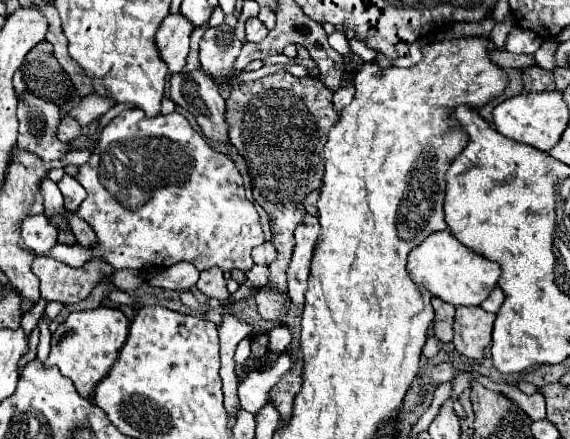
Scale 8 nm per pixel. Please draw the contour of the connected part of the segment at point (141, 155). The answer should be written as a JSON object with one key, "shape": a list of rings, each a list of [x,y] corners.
{"shape":[[[125,109],[103,127],[89,161],[79,167],[75,179],[87,191],[87,199],[81,203],[77,217],[93,227],[97,243],[95,247],[55,245],[49,257],[69,267],[81,267],[97,257],[109,263],[113,271],[143,269],[151,265],[165,269],[187,261],[199,271],[219,267],[221,271],[239,269],[245,273],[253,267],[251,249],[265,241],[259,215],[253,203],[245,197],[243,179],[235,163],[209,147],[179,113],[147,117],[141,109]]]}

